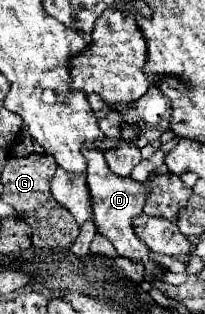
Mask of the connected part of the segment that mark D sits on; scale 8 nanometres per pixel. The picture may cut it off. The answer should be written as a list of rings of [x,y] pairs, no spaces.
[[[84,149],[84,157],[88,161],[88,171],[86,171],[88,177],[86,177],[86,183],[88,183],[88,189],[92,193],[92,201],[96,201],[96,217],[94,217],[94,221],[96,221],[98,233],[102,233],[104,237],[108,237],[112,241],[112,245],[116,247],[118,255],[130,257],[134,261],[142,261],[146,275],[148,277],[154,277],[156,281],[162,281],[162,277],[166,275],[166,269],[158,261],[154,261],[150,257],[150,249],[136,235],[136,231],[132,227],[134,217],[142,213],[144,203],[146,203],[146,197],[148,197],[148,191],[146,191],[144,183],[134,181],[132,177],[116,177],[110,171],[110,167],[106,165],[104,155],[98,153],[96,149]]]

